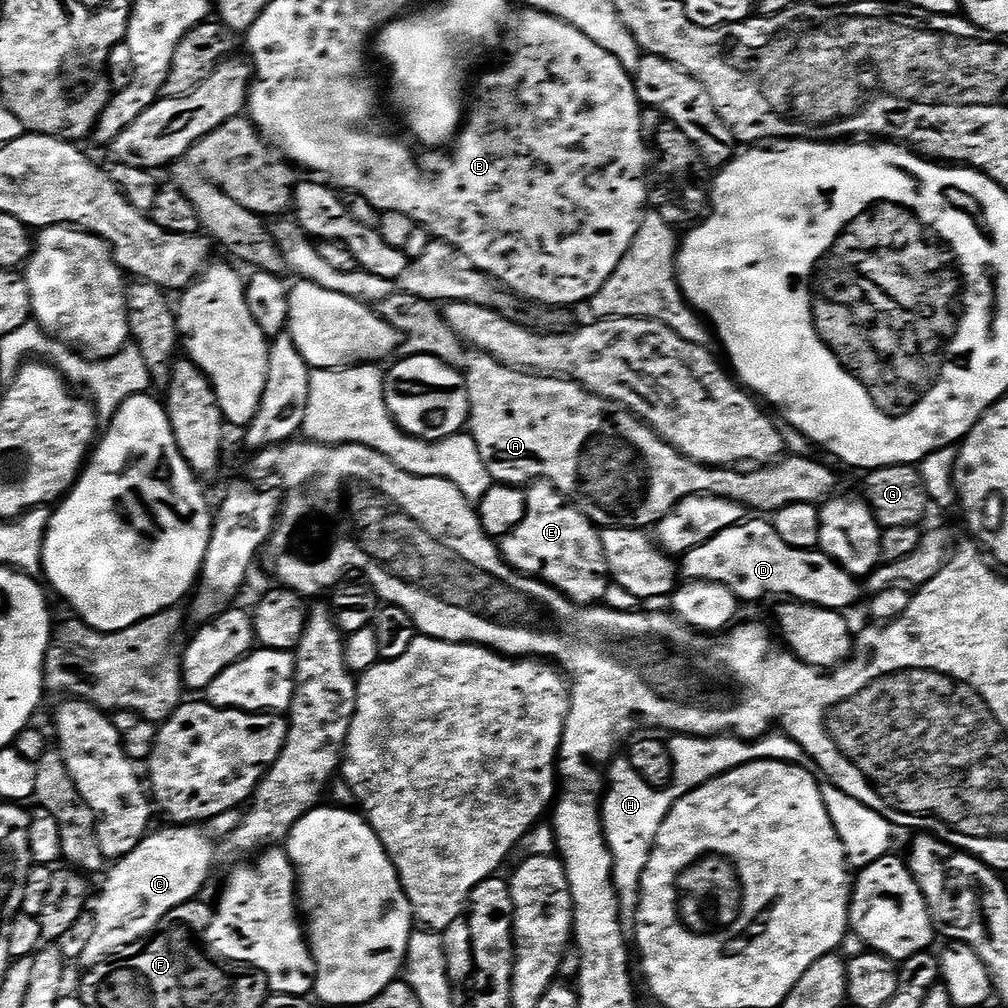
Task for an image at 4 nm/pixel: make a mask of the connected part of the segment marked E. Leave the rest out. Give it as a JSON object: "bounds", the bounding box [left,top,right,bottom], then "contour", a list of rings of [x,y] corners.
{"bounds":[499,482,610,604],"contour":[[[536,482],[527,489],[526,512],[514,531],[499,541],[500,553],[509,566],[557,588],[575,604],[601,603],[610,583],[600,541],[601,529],[553,484]]]}

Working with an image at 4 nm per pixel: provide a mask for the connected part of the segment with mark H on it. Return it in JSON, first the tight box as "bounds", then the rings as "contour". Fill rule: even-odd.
{"bounds":[601,732,817,939],"contour":[[[770,732],[760,739],[746,741],[731,734],[702,737],[673,735],[667,741],[672,760],[671,782],[664,788],[650,786],[630,766],[627,757],[613,759],[606,774],[606,789],[601,801],[601,820],[604,837],[607,838],[608,848],[612,856],[612,881],[619,898],[619,916],[622,922],[623,936],[633,939],[636,935],[637,908],[640,905],[641,876],[645,872],[649,854],[656,844],[658,830],[665,821],[669,810],[676,804],[676,796],[683,798],[684,788],[690,793],[688,786],[696,789],[722,773],[736,769],[756,760],[784,761],[806,768],[808,772],[817,771],[816,764],[802,750],[800,744],[794,742],[781,732]]]}

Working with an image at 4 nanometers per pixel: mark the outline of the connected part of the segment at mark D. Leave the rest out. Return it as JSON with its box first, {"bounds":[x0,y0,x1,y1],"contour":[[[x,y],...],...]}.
{"bounds":[682,518,862,610],"contour":[[[764,518],[745,519],[742,524],[730,526],[730,530],[722,530],[722,534],[714,534],[710,542],[702,542],[702,546],[694,546],[694,550],[685,552],[682,576],[685,581],[718,582],[729,588],[741,602],[780,596],[776,598],[798,600],[819,608],[848,610],[851,604],[859,602],[860,588],[862,592],[861,581],[838,566],[834,558],[816,548],[795,549],[782,542],[774,524]]]}

